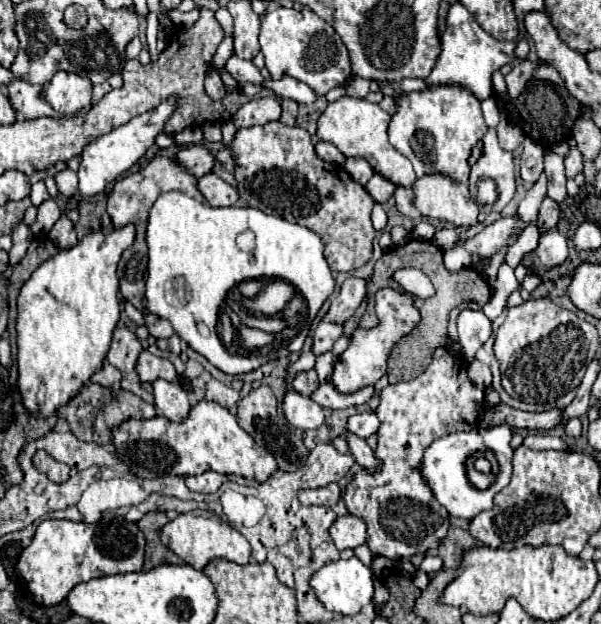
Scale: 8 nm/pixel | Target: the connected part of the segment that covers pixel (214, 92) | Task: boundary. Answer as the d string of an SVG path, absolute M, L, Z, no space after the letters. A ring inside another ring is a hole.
M211 70L204 82L206 93L215 101L226 95L226 89L217 71Z

